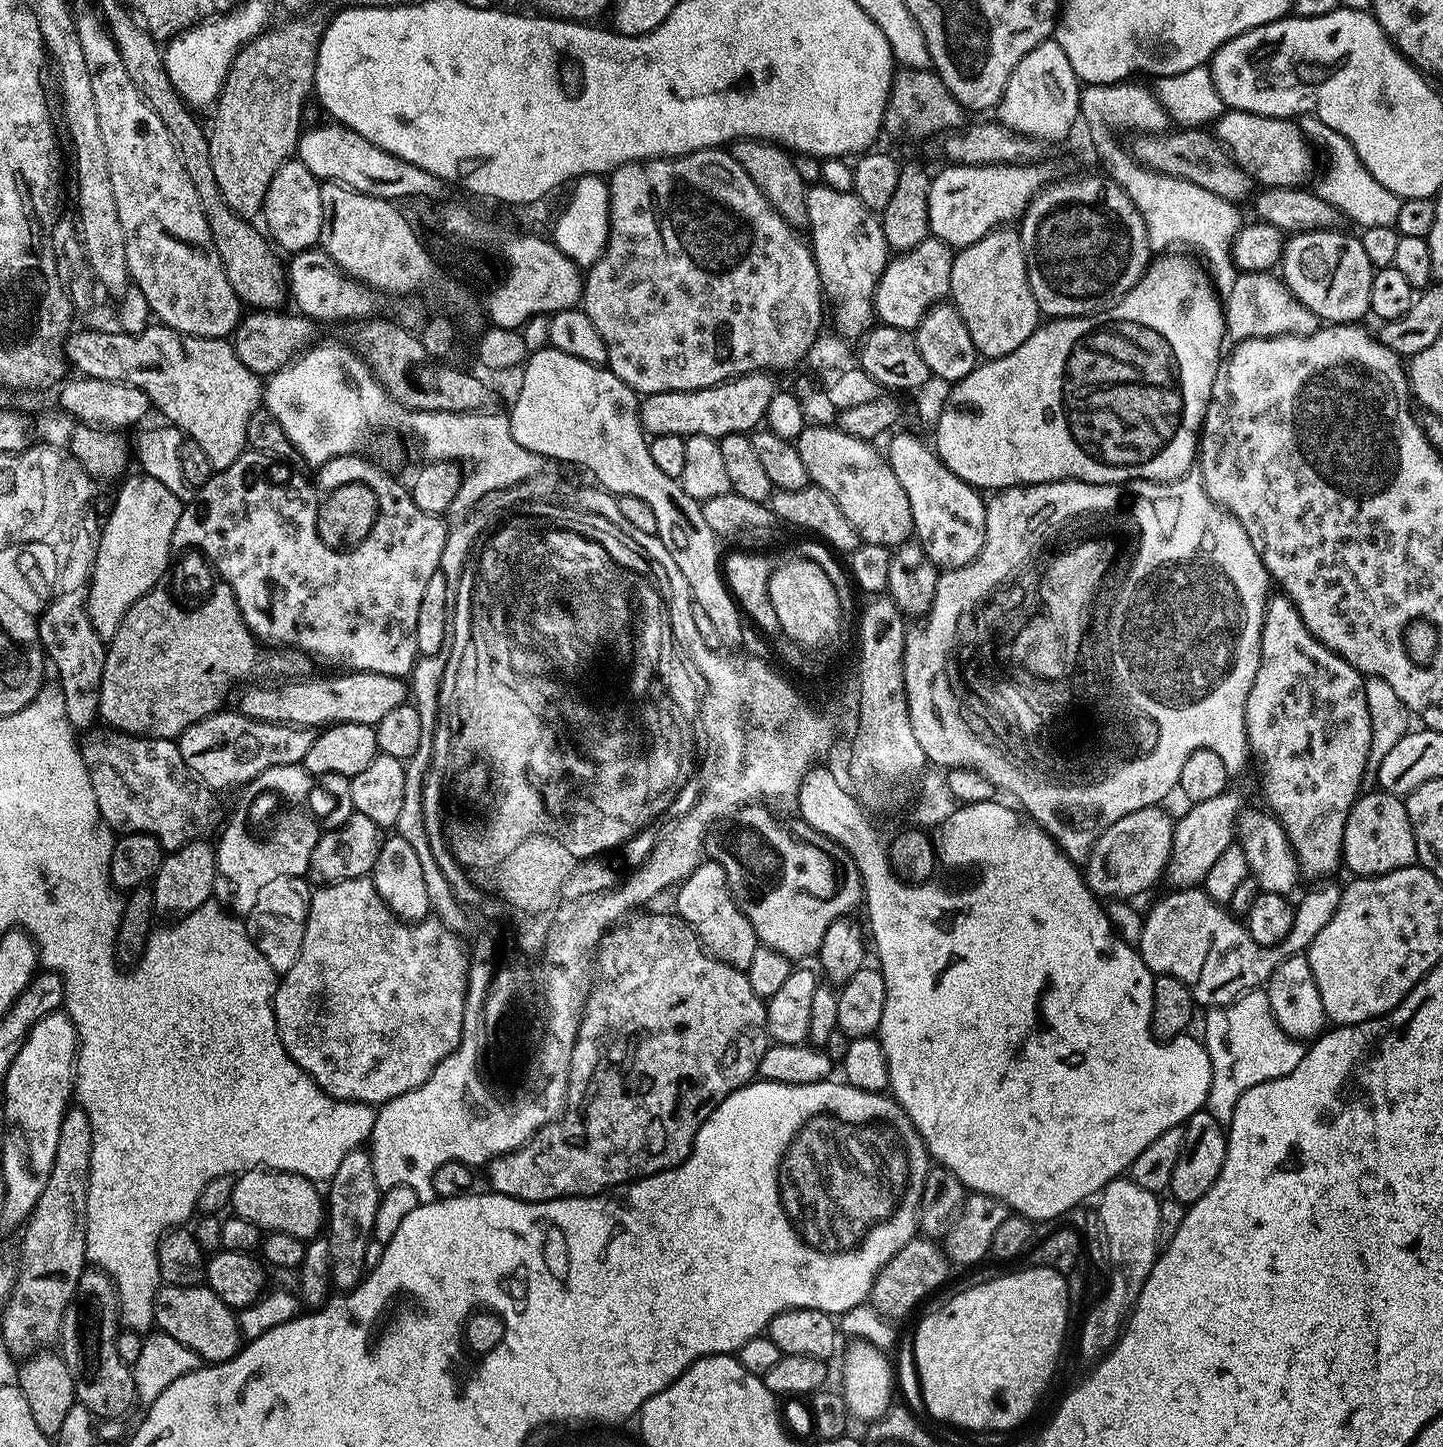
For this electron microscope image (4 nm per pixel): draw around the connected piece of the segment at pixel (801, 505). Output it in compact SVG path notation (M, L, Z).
M735 432L729 436L719 437L718 443L722 450L722 462L726 466L726 475L730 477L730 486L732 491L736 492L742 498L751 500L767 501L768 495L772 494L770 507L777 517L788 523L793 524L796 528L805 528L813 537L819 538L828 548L835 550L837 553L845 552L851 554L860 547L862 541L860 533L846 518L842 512L835 496L826 494L826 490L815 486L799 488L793 492L774 491L770 477L766 475L766 470L762 462L758 459L758 450L754 450L751 439L745 433Z

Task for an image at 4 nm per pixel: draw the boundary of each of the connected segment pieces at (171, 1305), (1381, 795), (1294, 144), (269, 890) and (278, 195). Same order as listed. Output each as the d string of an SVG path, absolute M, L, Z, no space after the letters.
M164 1286L156 1293L155 1327L182 1342L195 1356L209 1365L233 1360L242 1347L242 1329L237 1313L207 1286L183 1288Z
M1391 790L1365 791L1353 804L1344 831L1343 867L1357 877L1381 876L1417 863L1414 830L1404 800Z
M1228 110L1215 121L1214 129L1224 146L1237 156L1240 167L1259 183L1261 180L1261 185L1270 188L1299 188L1312 172L1312 152L1302 138L1303 130L1296 122L1295 119L1282 116Z
M299 875L294 877L279 876L271 879L256 893L255 903L246 916L245 928L250 934L262 956L270 962L278 974L288 972L301 952L302 938L304 937L305 922L307 920L307 905L310 899L309 883Z
M291 158L277 169L268 186L262 217L271 241L288 254L309 251L321 236L321 183L312 171L298 158Z

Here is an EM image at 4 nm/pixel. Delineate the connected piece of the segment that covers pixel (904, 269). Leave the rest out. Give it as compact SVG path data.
M929 238L922 250L913 250L893 257L880 276L876 288L875 313L887 327L916 330L933 306L939 305L950 292L950 272L954 252L942 239Z

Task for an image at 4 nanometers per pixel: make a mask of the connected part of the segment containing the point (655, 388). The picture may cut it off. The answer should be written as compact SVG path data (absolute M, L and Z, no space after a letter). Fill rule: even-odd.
M719 147L719 148L703 148L703 149L702 149L702 150L698 150L698 151L697 151L697 152L691 152L691 153L690 153L690 154L686 154L686 155L685 155L685 156L678 156L678 157L675 157L675 158L653 158L653 159L650 159L650 160L631 160L631 161L630 161L630 162L629 162L629 163L628 163L628 164L622 164L622 165L619 165L619 166L617 166L617 167L615 167L615 168L613 168L613 169L612 169L612 171L611 171L611 173L610 173L610 179L609 179L609 180L608 180L608 181L607 181L607 186L608 186L608 240L607 240L607 241L606 241L606 242L605 242L605 244L604 244L604 249L603 249L603 250L602 250L602 252L601 252L601 254L600 254L600 256L599 256L599 258L597 258L597 259L596 259L596 261L595 261L595 262L594 262L594 263L592 263L592 267L591 267L591 268L589 268L589 269L587 269L587 272L586 272L586 275L585 275L585 276L584 276L584 277L583 277L583 281L584 281L584 290L583 290L583 293L582 293L582 307L583 307L583 309L584 309L584 313L585 313L585 314L586 314L586 315L587 315L587 316L589 316L589 318L591 318L591 320L592 320L592 321L593 321L593 322L594 322L594 330L598 330L598 334L602 334L602 342L606 342L606 354L607 354L607 355L608 355L608 363L607 363L607 365L606 365L606 367L607 367L607 369L608 369L608 371L610 371L610 372L612 372L612 373L614 373L614 374L615 374L615 375L616 375L616 376L617 376L617 377L618 377L618 379L620 379L620 380L621 380L621 382L622 382L622 383L624 383L624 384L627 384L627 385L628 385L628 387L629 387L629 388L631 388L631 389L632 389L632 391L633 391L633 392L635 392L635 393L637 393L637 394L647 394L647 393L650 393L650 392L689 392L689 391L690 391L690 390L698 390L698 389L699 389L699 388L709 388L709 387L710 387L710 386L714 386L714 385L715 385L715 384L722 384L722 383L724 383L724 381L725 381L725 380L731 380L731 379L733 379L733 378L735 378L735 377L738 377L738 376L747 376L747 375L749 375L749 374L764 374L764 373L767 373L767 372L768 372L768 371L769 371L769 370L768 370L768 369L767 369L767 368L792 368L792 367L794 367L794 366L795 366L795 364L796 364L796 363L798 363L798 362L799 362L799 360L800 360L800 359L801 359L801 361L803 361L803 360L804 360L804 359L805 359L805 357L807 357L807 354L808 354L808 352L809 352L809 351L810 351L810 350L811 350L811 346L812 346L812 344L813 344L813 343L815 343L815 342L816 342L816 341L817 341L817 340L818 340L818 337L819 337L819 336L820 336L820 334L819 334L819 332L820 332L820 304L821 304L821 305L822 305L822 289L821 289L821 287L820 287L820 275L819 275L819 274L818 274L818 270L817 270L817 269L816 269L816 259L815 259L815 258L813 258L813 256L812 256L812 254L811 254L811 251L810 251L810 250L809 250L809 247L808 247L808 246L807 246L807 245L806 245L806 244L805 244L805 243L804 243L804 245L802 245L802 244L800 244L800 242L799 242L799 240L798 240L798 239L797 239L797 238L796 238L796 237L795 237L795 236L794 236L794 235L793 235L793 234L795 234L795 233L794 233L794 232L793 232L793 229L792 229L792 228L791 228L791 227L790 227L790 226L789 226L789 225L788 225L788 224L787 224L787 222L785 222L785 221L783 221L783 219L781 219L781 217L780 217L780 216L779 216L779 215L778 215L778 213L776 213L776 212L775 212L775 210L774 210L774 209L773 209L773 208L772 208L772 206L771 206L771 204L770 204L770 202L768 202L768 201L767 201L767 199L766 199L766 197L764 197L764 196L763 196L763 194L762 194L762 193L761 193L761 192L760 192L760 190L759 190L759 188L758 188L758 186L756 186L756 185L755 185L755 184L754 184L754 182L753 182L753 181L752 181L752 180L751 180L751 178L750 178L750 174L748 174L748 173L747 173L747 172L746 172L746 170L744 170L744 169L743 169L743 168L742 168L742 166L741 166L741 165L740 165L740 164L739 164L739 163L738 163L738 162L737 162L737 161L736 161L736 160L734 160L734 159L733 159L733 155L732 155L732 153L731 153L731 151L728 151L728 150L725 150L725 149L724 149L724 148L723 148L723 147Z

